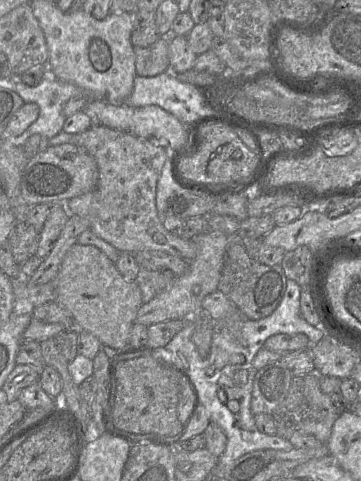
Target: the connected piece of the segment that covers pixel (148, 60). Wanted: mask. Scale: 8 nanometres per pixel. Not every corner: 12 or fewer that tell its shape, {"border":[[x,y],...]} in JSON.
{"border":[[169,37],[134,47],[136,74],[170,71]]}

